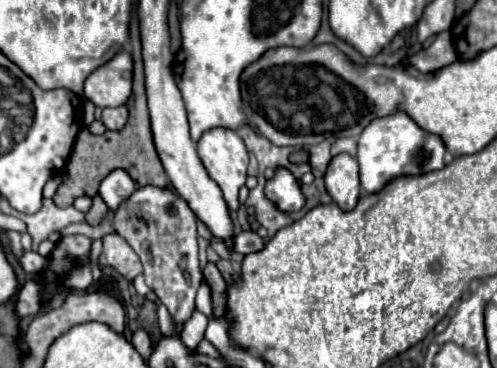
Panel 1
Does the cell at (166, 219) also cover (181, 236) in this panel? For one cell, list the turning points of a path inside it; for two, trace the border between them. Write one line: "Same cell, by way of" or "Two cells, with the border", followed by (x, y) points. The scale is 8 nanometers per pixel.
Same cell, by way of (172, 230)

